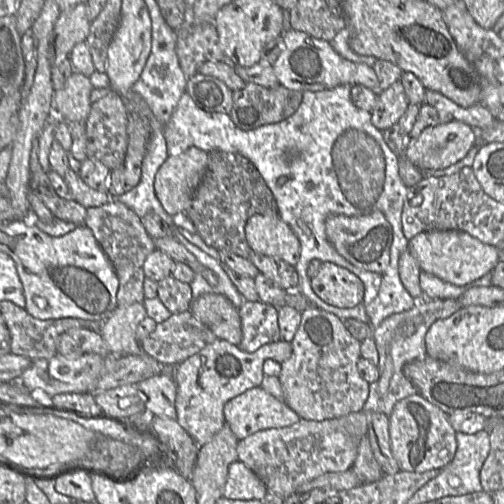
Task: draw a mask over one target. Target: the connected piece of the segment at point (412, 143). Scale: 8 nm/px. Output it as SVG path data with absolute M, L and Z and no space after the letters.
M452 120L426 127L417 138L409 138L402 155L421 170L443 169L463 159L476 137L472 126Z

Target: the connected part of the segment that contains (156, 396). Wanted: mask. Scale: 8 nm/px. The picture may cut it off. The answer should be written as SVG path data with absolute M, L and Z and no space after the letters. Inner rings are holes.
M160 373L142 380L137 385L144 397L145 411L149 415L176 420L177 387L173 378Z

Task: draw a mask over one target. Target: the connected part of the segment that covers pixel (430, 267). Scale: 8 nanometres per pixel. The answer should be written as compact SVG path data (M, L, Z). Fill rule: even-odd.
M461 230L424 231L409 241L409 250L422 271L433 274L444 282L464 286L491 273L501 260L498 247L485 244Z

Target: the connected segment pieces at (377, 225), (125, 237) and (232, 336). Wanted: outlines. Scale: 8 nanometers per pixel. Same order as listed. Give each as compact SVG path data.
M381 211L362 216L330 215L326 219L325 227L329 242L351 264L380 274L386 271L390 262L393 230Z
M111 199L102 206L87 208L84 225L92 231L99 246L114 267L119 280L116 295L117 306L142 303L145 299L143 264L146 257L155 250L154 240L147 234L142 219L125 204Z
M206 293L191 302L192 315L221 340L238 345L242 338L238 308L224 295Z

